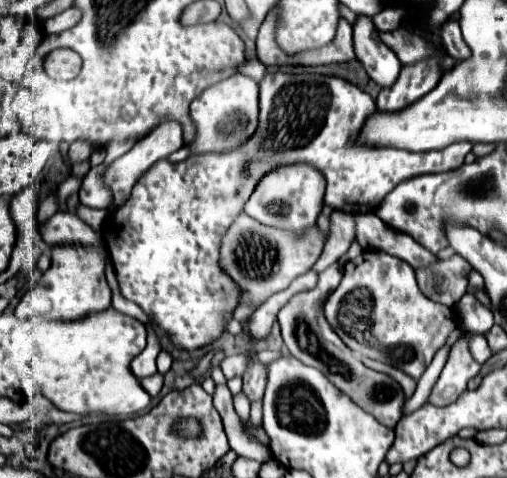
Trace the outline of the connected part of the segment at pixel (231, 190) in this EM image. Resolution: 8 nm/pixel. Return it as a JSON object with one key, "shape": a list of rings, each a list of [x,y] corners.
{"shape":[[[267,73],[259,85],[259,125],[247,141],[225,153],[189,155],[181,163],[157,161],[157,165],[153,165],[135,183],[129,199],[113,211],[109,219],[111,227],[103,227],[103,239],[111,261],[115,259],[113,267],[121,297],[137,303],[153,321],[157,331],[163,331],[169,337],[175,349],[193,351],[197,347],[211,345],[225,333],[227,323],[233,319],[233,311],[241,303],[241,289],[237,289],[237,283],[227,277],[219,265],[221,241],[265,173],[281,165],[313,165],[327,181],[323,199],[325,205],[345,209],[347,213],[373,213],[383,197],[401,181],[425,173],[445,173],[457,169],[473,147],[469,141],[457,141],[441,151],[425,153],[369,147],[359,143],[359,133],[373,109],[377,109],[375,101],[365,91],[343,79],[303,81],[295,75]]]}

